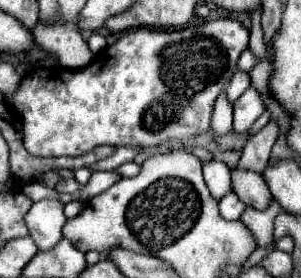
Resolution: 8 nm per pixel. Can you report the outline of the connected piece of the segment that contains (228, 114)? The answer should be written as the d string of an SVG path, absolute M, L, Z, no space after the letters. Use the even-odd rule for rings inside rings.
M221 93L221 97L219 97L217 103L215 103L215 111L213 111L213 119L211 119L211 131L213 131L215 135L225 135L225 133L231 131L231 123L233 123L233 107L231 107L231 103L225 101L225 99L227 99L227 97L223 97L223 93Z

